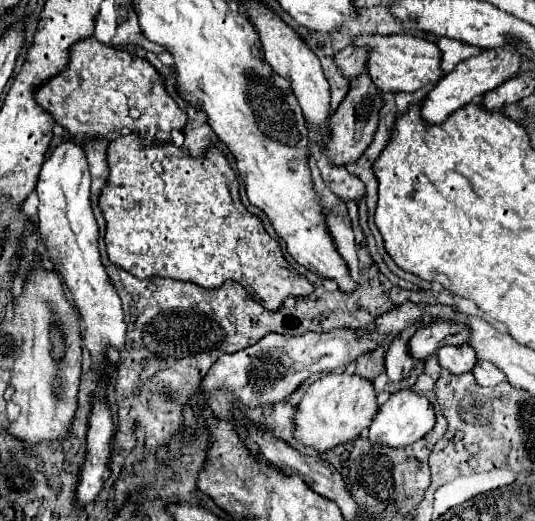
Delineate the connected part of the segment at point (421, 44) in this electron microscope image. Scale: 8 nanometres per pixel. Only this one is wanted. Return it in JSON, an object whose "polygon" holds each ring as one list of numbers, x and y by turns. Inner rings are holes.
{"polygon":[[411,32,391,36,355,36,353,44,371,46,371,54,367,58,367,72,371,74,375,86,383,92,417,92,427,84,435,84,443,78,439,46,421,36,413,36]]}

